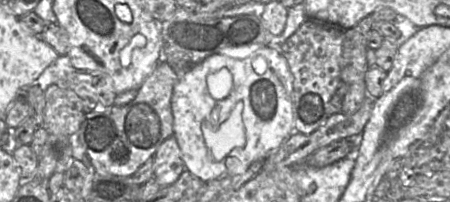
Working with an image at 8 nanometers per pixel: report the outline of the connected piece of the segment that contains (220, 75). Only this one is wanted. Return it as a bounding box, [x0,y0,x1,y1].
[171,47,295,184]

